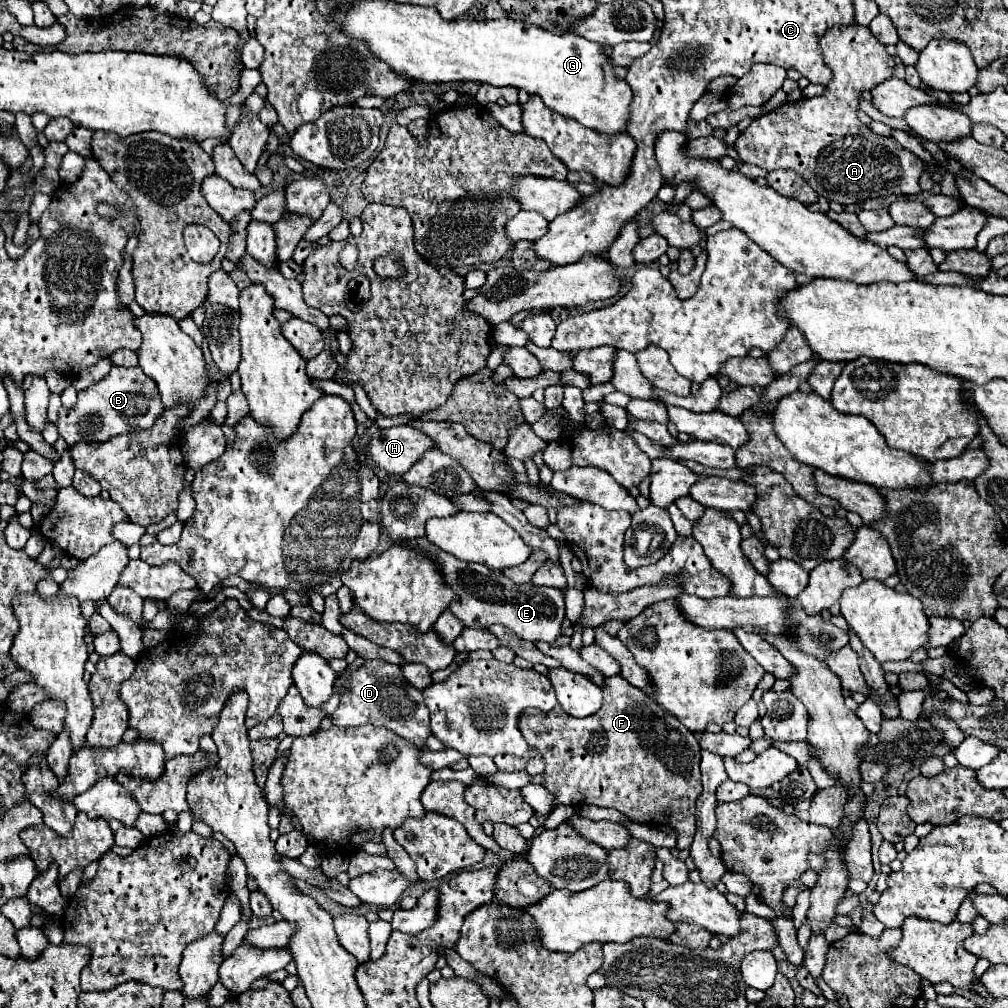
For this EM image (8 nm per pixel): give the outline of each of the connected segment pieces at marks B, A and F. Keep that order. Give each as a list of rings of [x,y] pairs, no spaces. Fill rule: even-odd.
[[[113,366],[103,382],[91,386],[91,390],[79,392],[77,406],[73,410],[59,408],[59,436],[69,446],[77,442],[105,442],[113,436],[129,434],[135,430],[149,430],[161,416],[163,404],[159,402],[159,390],[155,380],[145,376],[139,366],[121,368]]]
[[[857,22],[829,28],[819,40],[819,48],[833,72],[825,92],[815,98],[785,102],[781,108],[753,120],[735,142],[739,158],[769,172],[777,168],[795,170],[819,196],[843,206],[889,194],[919,194],[923,162],[895,138],[877,136],[857,118],[861,92],[889,80],[895,60],[869,26]]]
[[[621,674],[605,678],[603,686],[603,706],[599,712],[587,718],[569,716],[559,704],[549,712],[539,712],[527,708],[519,716],[519,730],[527,744],[539,748],[545,758],[543,786],[555,794],[557,804],[595,804],[605,808],[615,808],[627,818],[673,830],[677,836],[677,848],[687,850],[695,836],[695,804],[701,796],[701,750],[697,736],[691,734],[677,718],[671,718],[667,710],[655,706],[641,688],[631,686]]]

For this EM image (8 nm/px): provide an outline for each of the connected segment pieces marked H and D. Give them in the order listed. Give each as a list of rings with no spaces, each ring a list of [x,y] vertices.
[[[393,426],[379,430],[369,440],[367,448],[377,468],[401,476],[415,464],[415,460],[421,458],[425,450],[433,448],[433,442],[413,426]]]
[[[369,660],[357,670],[345,670],[339,674],[337,686],[343,688],[339,708],[333,712],[335,726],[385,726],[397,736],[415,744],[419,750],[427,750],[427,738],[431,736],[427,706],[423,704],[421,690],[413,688],[401,674],[401,666],[383,660]]]

